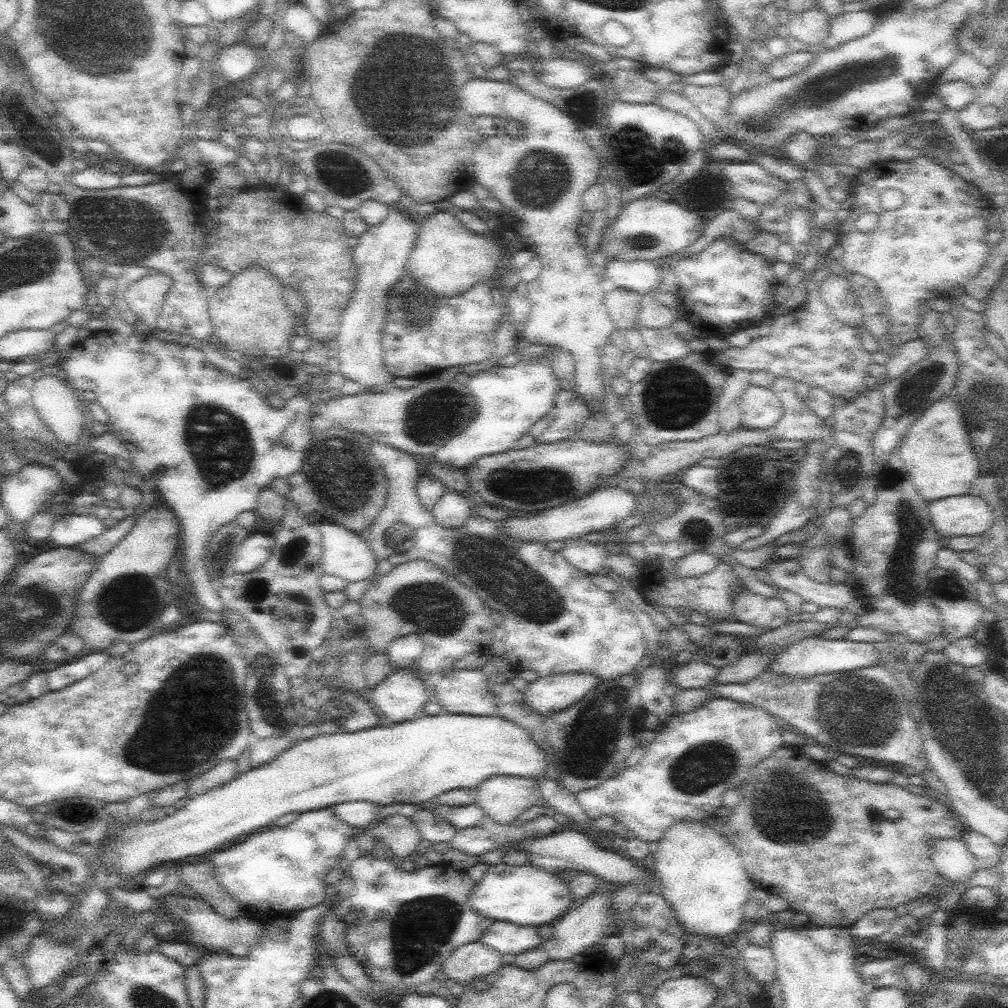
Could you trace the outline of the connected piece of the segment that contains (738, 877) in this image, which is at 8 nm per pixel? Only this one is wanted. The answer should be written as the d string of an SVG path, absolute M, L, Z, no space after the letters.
M704 819L680 821L670 826L659 840L659 849L655 852L654 872L660 880L659 894L670 902L678 921L692 935L728 939L748 926L743 917L744 905L752 900L750 894L758 887L752 883L752 878L744 869L738 849L720 834L717 827L708 825Z

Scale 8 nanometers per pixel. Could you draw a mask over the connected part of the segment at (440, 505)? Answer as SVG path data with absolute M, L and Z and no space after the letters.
M446 490L431 511L438 524L459 528L471 517L473 506L471 495L464 496L456 490Z

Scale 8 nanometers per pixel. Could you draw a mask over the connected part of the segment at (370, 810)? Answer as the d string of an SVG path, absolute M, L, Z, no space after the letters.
M372 801L342 802L334 806L341 821L347 822L358 832L368 830L379 819L379 804Z

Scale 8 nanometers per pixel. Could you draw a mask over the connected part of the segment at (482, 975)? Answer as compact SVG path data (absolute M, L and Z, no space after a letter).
M482 942L466 944L457 950L443 964L445 978L473 983L477 979L492 979L503 965L502 954Z

